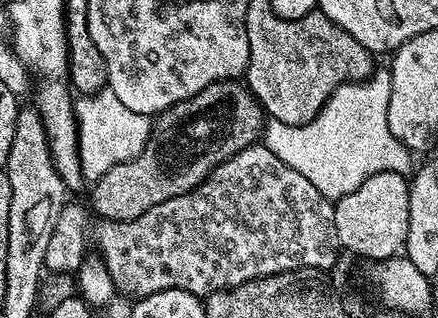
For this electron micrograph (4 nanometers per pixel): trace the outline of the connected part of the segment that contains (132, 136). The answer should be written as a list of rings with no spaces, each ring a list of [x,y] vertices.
[[[108,87],[98,93],[79,96],[74,113],[78,117],[80,167],[83,178],[90,183],[99,181],[104,171],[112,171],[112,167],[138,157],[150,138],[151,118],[124,107]]]

